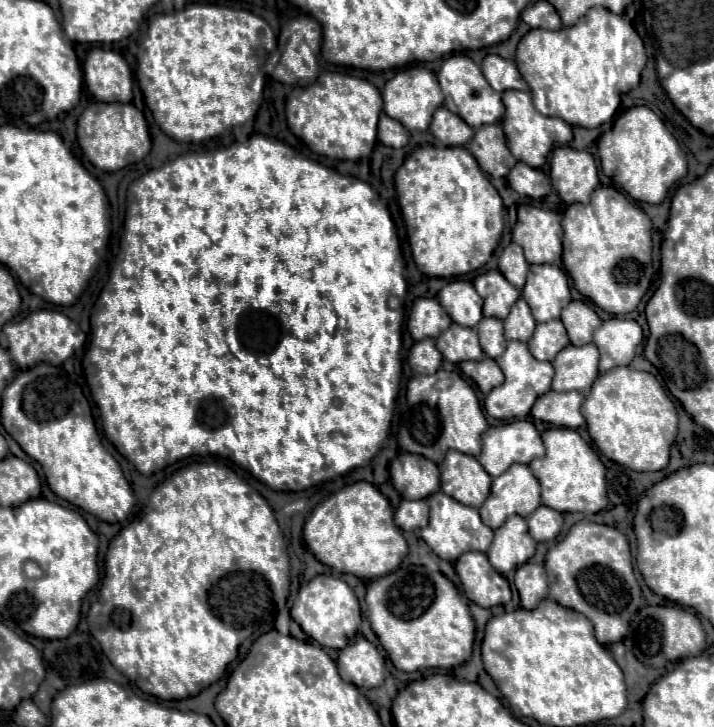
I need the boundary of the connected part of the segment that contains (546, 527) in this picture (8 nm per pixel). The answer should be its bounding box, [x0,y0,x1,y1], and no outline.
[527,506,563,542]

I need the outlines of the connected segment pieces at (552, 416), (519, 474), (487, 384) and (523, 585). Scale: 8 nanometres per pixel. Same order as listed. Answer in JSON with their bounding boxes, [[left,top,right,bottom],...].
[[531,390,585,428],[479,464,539,530],[459,358,503,394],[515,562,549,610]]

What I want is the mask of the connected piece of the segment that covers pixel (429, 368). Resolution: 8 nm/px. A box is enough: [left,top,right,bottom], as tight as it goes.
[407,338,443,374]

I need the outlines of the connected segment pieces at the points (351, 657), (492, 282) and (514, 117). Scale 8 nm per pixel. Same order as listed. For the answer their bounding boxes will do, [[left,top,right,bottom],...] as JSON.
[[337,636,385,690],[473,270,521,320],[501,90,573,168]]

